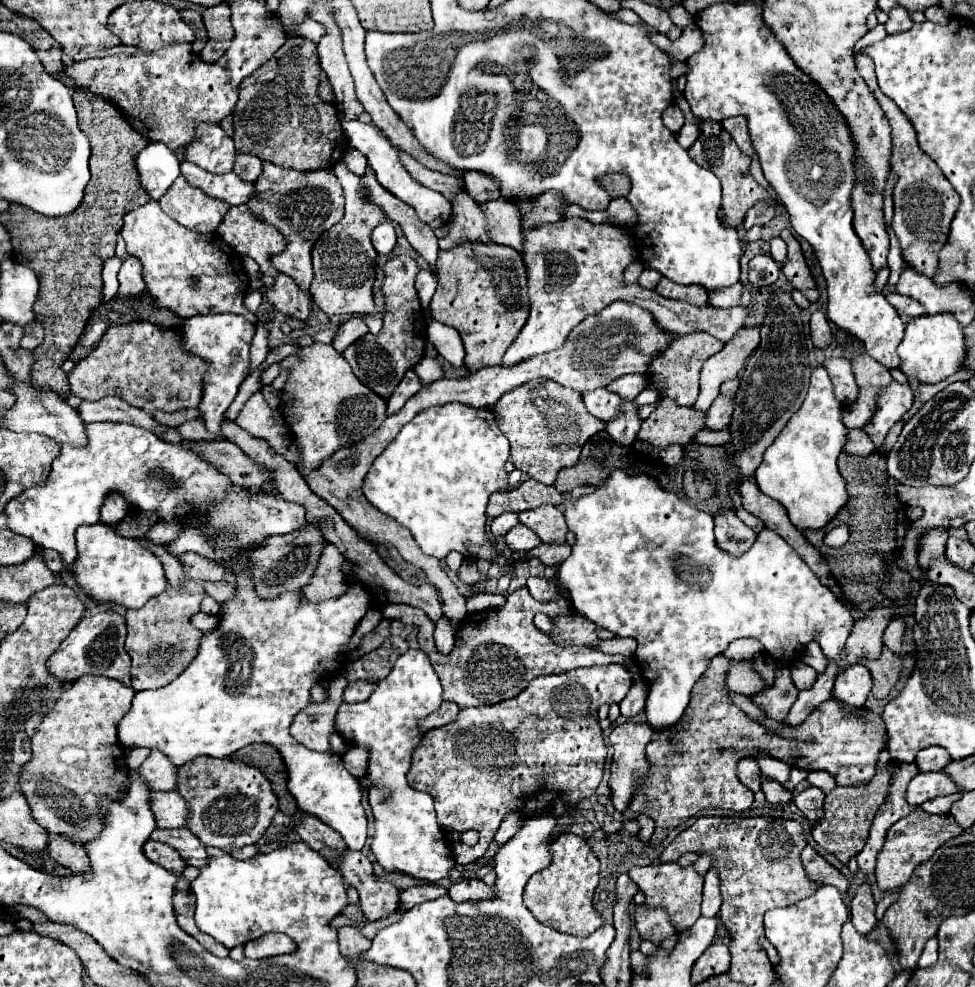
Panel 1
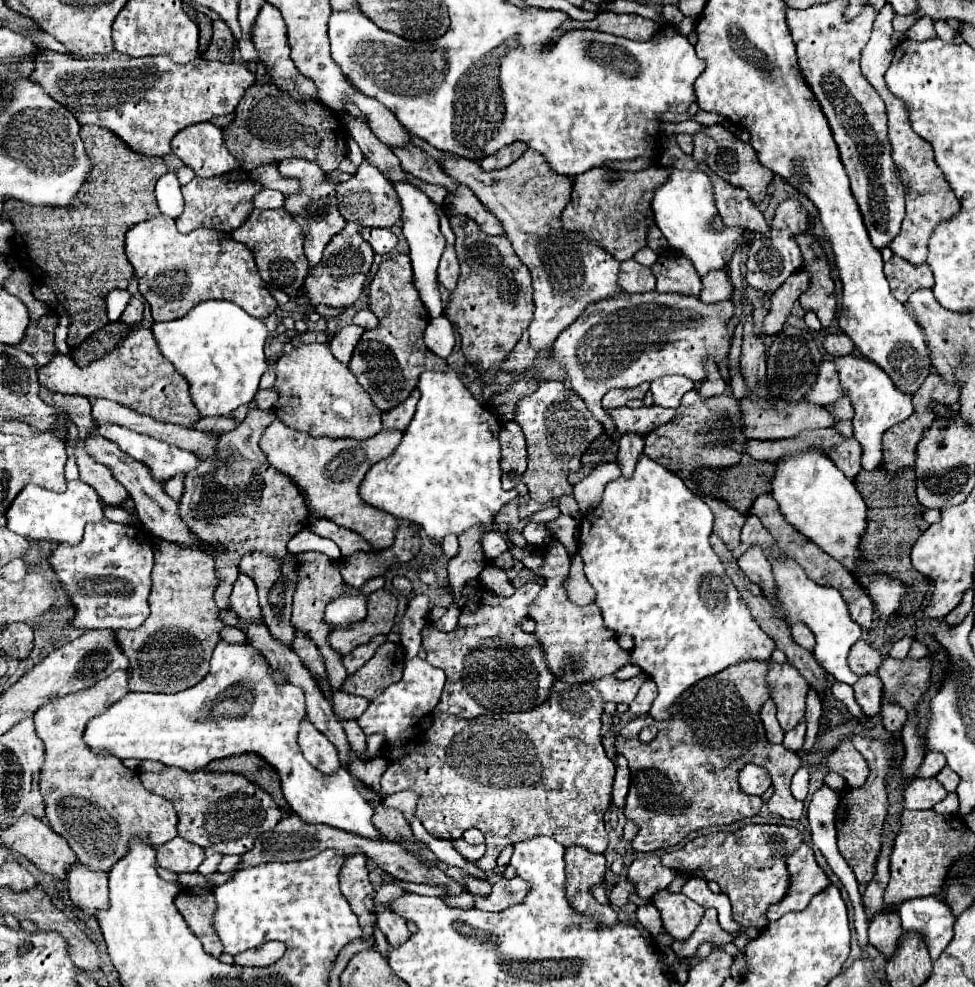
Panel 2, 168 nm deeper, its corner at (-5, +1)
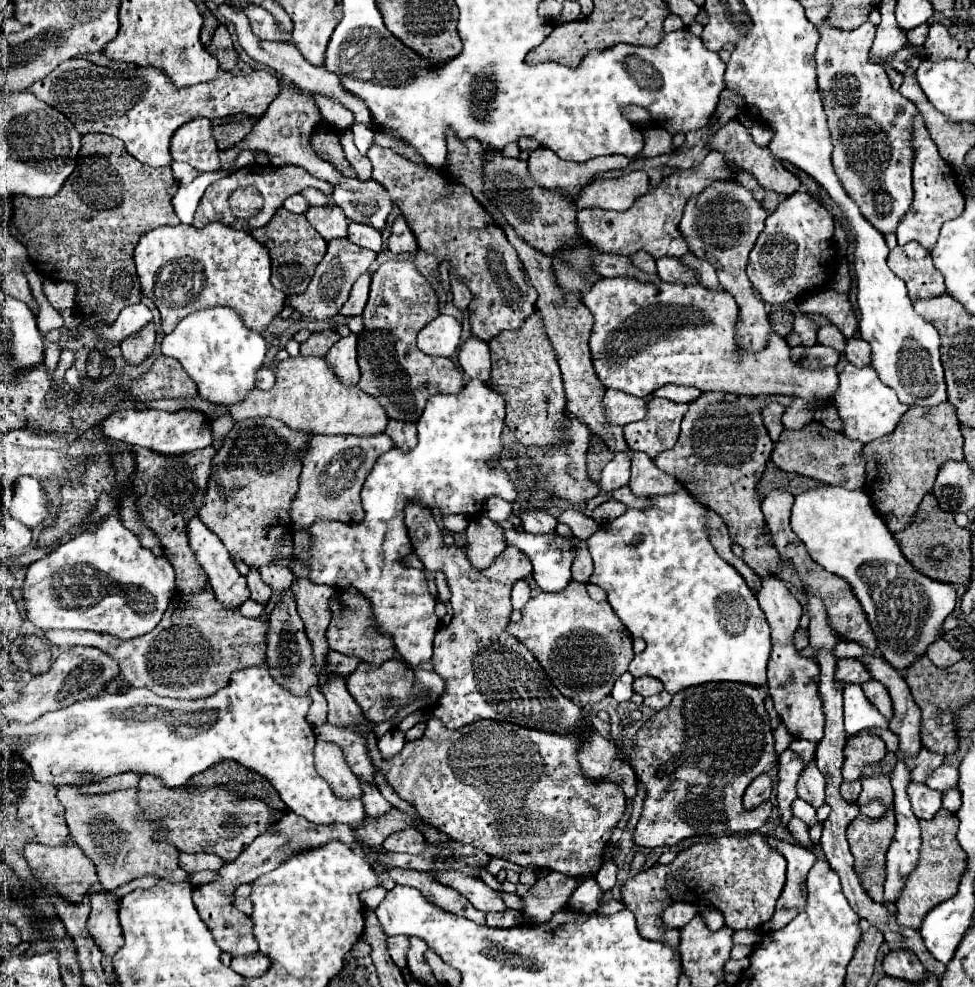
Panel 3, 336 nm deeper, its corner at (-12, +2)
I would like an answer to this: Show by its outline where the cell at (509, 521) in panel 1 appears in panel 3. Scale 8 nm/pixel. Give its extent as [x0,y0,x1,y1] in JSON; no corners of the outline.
[559,509,599,539]

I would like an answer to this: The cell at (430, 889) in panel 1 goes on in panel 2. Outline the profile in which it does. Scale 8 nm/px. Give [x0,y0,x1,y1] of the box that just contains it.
[446,890,474,908]

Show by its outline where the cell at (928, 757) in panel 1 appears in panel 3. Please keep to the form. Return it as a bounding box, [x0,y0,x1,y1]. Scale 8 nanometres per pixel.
[909,749,945,783]

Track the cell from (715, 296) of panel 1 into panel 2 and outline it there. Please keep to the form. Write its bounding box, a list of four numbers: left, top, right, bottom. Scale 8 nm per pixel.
[700,270,732,302]

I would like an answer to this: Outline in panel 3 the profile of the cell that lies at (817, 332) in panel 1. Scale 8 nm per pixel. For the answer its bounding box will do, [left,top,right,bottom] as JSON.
[845,335,871,367]

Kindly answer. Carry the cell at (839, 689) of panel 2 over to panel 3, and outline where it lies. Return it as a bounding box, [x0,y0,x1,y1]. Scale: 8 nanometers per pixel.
[873,727,899,752]

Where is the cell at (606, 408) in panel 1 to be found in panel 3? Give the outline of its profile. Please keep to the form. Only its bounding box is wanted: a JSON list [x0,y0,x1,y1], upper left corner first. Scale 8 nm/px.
[625,397,687,459]

